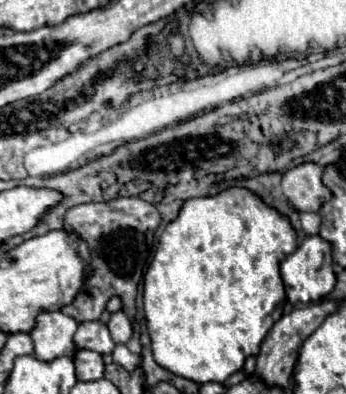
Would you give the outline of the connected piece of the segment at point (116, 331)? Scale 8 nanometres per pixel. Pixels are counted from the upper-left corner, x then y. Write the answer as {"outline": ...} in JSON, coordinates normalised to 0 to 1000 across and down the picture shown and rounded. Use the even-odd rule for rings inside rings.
{"outline":[[[344,787],[332,797],[321,797],[321,812],[315,812],[315,843],[321,843],[321,858],[332,873],[355,873],[379,858],[384,838],[379,838],[379,817],[373,807]]]}

